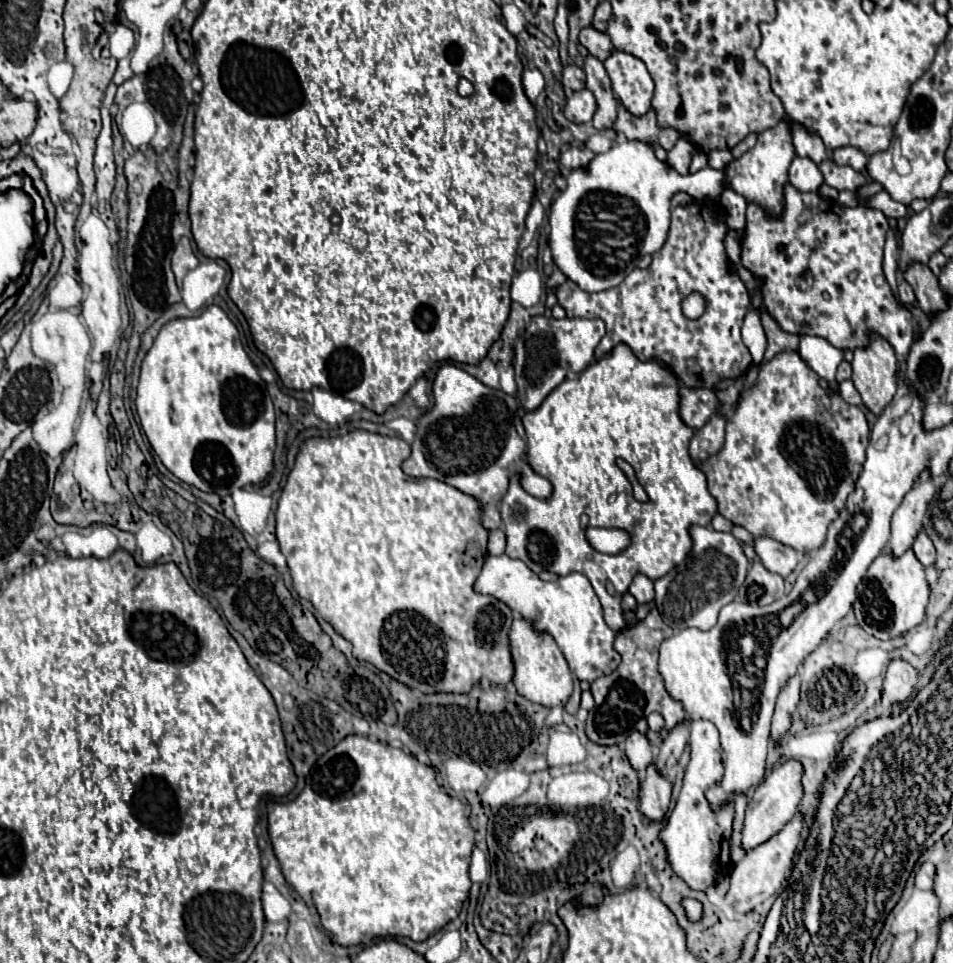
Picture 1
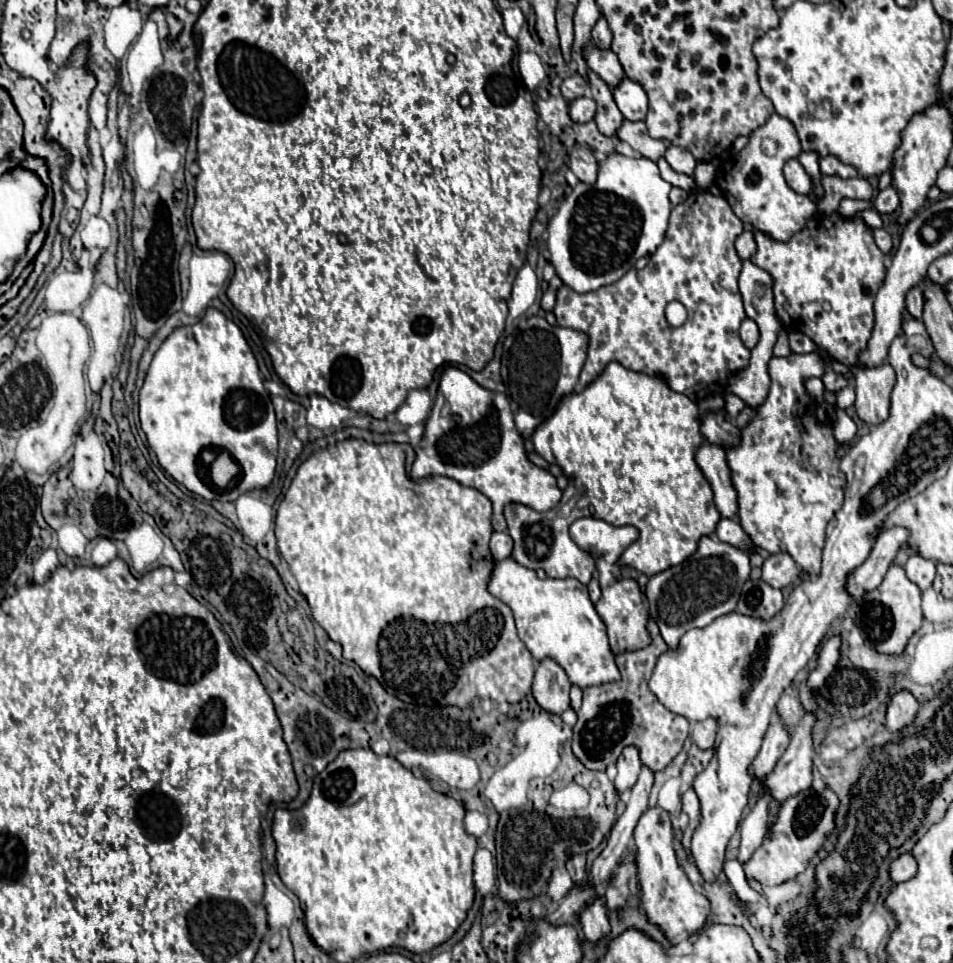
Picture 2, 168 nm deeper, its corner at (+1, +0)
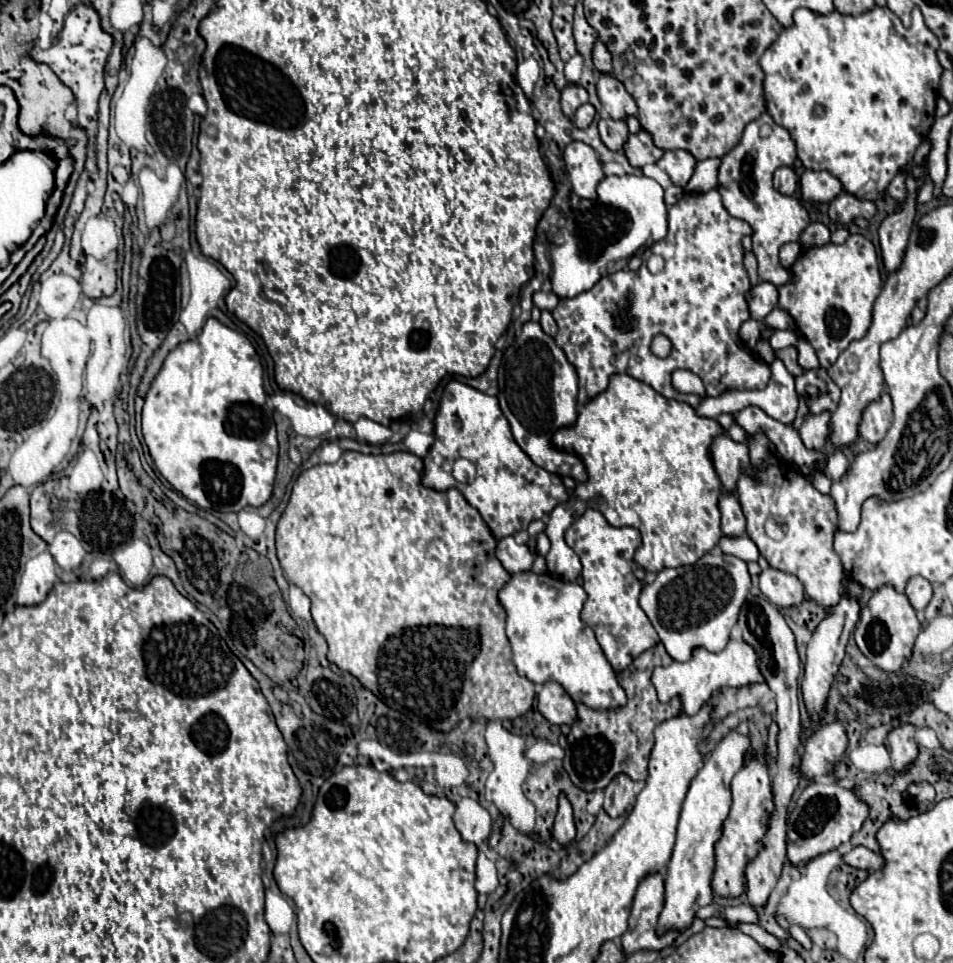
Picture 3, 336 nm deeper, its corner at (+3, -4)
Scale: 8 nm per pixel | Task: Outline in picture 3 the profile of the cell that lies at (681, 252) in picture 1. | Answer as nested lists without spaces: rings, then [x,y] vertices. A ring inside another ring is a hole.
[[[713,189],[703,195],[683,195],[673,207],[669,207],[667,213],[669,219],[669,233],[665,239],[655,243],[649,251],[659,253],[665,259],[665,267],[661,273],[653,275],[649,273],[647,265],[643,263],[639,271],[617,271],[615,275],[603,277],[591,291],[585,291],[577,297],[561,299],[559,305],[553,309],[553,317],[559,325],[555,341],[565,351],[567,359],[575,365],[579,375],[579,395],[577,403],[585,405],[589,399],[605,391],[609,377],[613,373],[627,373],[647,385],[651,385],[657,393],[661,393],[667,399],[677,399],[683,403],[689,403],[691,407],[697,407],[701,401],[699,395],[691,393],[679,393],[675,391],[671,383],[671,375],[677,369],[687,369],[695,373],[703,385],[707,397],[717,397],[729,389],[765,389],[771,377],[769,365],[763,367],[757,359],[753,359],[753,353],[745,347],[741,347],[739,341],[739,327],[745,319],[749,319],[745,293],[751,289],[747,271],[743,269],[743,235],[751,233],[751,227],[735,219],[727,213],[727,209],[721,203],[721,195]],[[657,333],[665,333],[671,343],[671,355],[665,359],[659,359],[651,353],[649,345],[651,339]],[[623,355],[627,361],[625,365],[617,365],[617,357]]]

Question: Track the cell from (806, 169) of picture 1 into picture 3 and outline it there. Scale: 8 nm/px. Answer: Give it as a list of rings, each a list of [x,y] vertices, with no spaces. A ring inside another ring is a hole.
[[[779,167],[775,171],[773,183],[775,183],[775,189],[781,191],[783,195],[793,195],[799,189],[799,177],[791,167]]]

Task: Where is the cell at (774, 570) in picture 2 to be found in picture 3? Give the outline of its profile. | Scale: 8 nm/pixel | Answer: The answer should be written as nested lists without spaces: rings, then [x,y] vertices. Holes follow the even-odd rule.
[[[773,567],[765,569],[759,575],[759,587],[761,593],[777,607],[793,607],[805,599],[801,581],[795,575]]]

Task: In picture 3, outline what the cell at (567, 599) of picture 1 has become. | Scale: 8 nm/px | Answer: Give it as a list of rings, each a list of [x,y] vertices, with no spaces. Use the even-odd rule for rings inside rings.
[[[531,571],[513,573],[499,591],[499,601],[507,611],[507,637],[513,647],[513,661],[517,665],[517,671],[537,685],[545,681],[561,683],[575,703],[587,703],[587,707],[591,709],[619,707],[619,703],[625,703],[627,697],[623,687],[617,683],[615,671],[603,655],[603,649],[599,647],[595,631],[581,619],[585,599],[587,593],[577,583],[555,579],[551,575],[541,575],[539,579],[539,575]]]

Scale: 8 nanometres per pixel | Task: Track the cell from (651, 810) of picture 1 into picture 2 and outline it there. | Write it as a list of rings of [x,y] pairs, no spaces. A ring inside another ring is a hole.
[[[653,807],[645,811],[635,827],[637,847],[637,885],[639,885],[639,907],[647,915],[649,923],[657,925],[661,933],[677,945],[695,933],[709,915],[709,899],[695,891],[685,871],[677,863],[673,849],[673,829],[665,809]]]

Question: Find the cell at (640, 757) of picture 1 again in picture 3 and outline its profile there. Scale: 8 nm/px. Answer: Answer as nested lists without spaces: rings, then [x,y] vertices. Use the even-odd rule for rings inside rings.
[[[619,773],[607,787],[605,787],[605,805],[603,809],[611,817],[619,817],[627,813],[635,803],[635,791],[633,791],[633,779],[625,773]]]

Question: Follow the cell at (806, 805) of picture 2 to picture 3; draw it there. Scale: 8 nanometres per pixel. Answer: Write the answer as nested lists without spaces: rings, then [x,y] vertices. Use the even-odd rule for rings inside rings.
[[[811,781],[801,791],[799,799],[795,801],[793,811],[789,813],[787,861],[793,867],[799,867],[817,855],[835,851],[843,843],[849,843],[851,835],[861,829],[867,815],[869,815],[869,807],[861,799],[857,799],[851,789],[843,789],[837,783]]]

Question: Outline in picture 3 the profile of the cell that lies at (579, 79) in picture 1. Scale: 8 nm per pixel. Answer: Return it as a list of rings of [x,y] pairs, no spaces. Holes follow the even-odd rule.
[[[569,83],[563,91],[561,91],[561,107],[563,107],[563,113],[571,119],[575,109],[579,105],[587,103],[587,91],[581,87],[581,85],[575,85],[575,83]]]

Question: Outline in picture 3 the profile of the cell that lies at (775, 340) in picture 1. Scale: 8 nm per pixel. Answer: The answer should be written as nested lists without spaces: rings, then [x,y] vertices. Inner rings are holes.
[[[787,347],[787,349],[779,349],[779,351],[775,351],[775,355],[777,355],[777,359],[781,359],[783,363],[785,363],[785,367],[787,367],[787,371],[791,373],[791,375],[801,375],[803,371],[801,371],[801,367],[797,365],[797,349],[795,347]]]

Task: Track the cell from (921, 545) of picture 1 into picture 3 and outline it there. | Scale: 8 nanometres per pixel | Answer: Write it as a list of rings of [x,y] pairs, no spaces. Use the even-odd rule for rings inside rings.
[[[917,575],[917,577],[911,577],[909,579],[909,583],[905,587],[905,593],[907,593],[913,609],[915,611],[923,611],[927,607],[929,599],[931,599],[933,587],[931,587],[931,583],[927,579],[923,579],[923,577]]]

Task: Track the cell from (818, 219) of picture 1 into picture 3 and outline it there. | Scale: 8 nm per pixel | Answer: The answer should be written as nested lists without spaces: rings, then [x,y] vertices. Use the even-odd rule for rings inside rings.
[[[855,233],[855,235],[849,235],[849,239],[843,245],[825,243],[821,247],[803,249],[799,259],[789,267],[789,281],[777,287],[779,289],[777,307],[791,315],[795,331],[815,347],[821,367],[827,369],[837,361],[839,353],[845,351],[851,341],[861,339],[867,333],[871,325],[871,307],[875,297],[881,291],[881,285],[883,285],[883,279],[879,271],[879,257],[877,257],[875,245],[867,237]]]

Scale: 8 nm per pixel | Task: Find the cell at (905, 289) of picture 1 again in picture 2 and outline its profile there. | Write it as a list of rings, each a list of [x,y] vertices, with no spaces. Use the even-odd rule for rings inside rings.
[[[913,287],[913,289],[907,293],[907,311],[909,311],[915,319],[921,319],[921,315],[923,315],[923,305],[925,305],[923,289],[921,289],[921,287]]]

